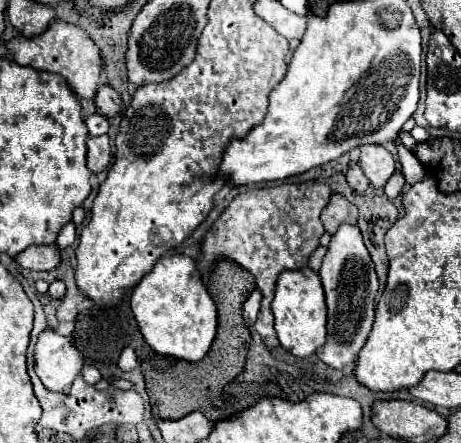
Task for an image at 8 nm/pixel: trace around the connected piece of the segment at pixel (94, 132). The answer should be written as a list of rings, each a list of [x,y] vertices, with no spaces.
[[[94,114],[94,116],[88,116],[86,118],[86,126],[88,126],[88,132],[90,132],[90,138],[98,138],[102,134],[108,132],[108,120],[100,114]]]

